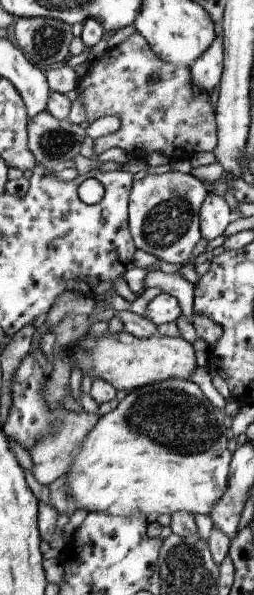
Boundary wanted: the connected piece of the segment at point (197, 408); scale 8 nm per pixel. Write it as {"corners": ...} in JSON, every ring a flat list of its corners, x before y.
{"corners":[[170,378,158,383,148,384,147,386,132,390,120,401,115,409,99,417,98,423,88,434,82,447,75,454,73,466,68,471,69,479,67,486,69,492,77,501,77,506,84,507,88,512,106,512,113,516,127,516,132,514,144,514,146,517,150,513,170,513,184,510,190,513,204,513,210,515,214,505,224,495,228,487,230,464,233,453,228,449,228,438,226,438,227,428,224,427,226,412,212,403,204,396,200,387,191,380,180,378]]}

